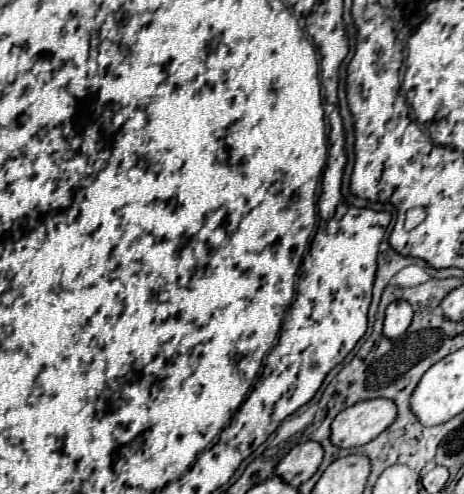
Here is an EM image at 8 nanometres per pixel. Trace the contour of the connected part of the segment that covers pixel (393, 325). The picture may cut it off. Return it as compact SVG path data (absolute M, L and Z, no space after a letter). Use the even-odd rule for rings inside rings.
M393 301L385 311L383 335L387 339L401 337L413 319L413 307L407 301Z

